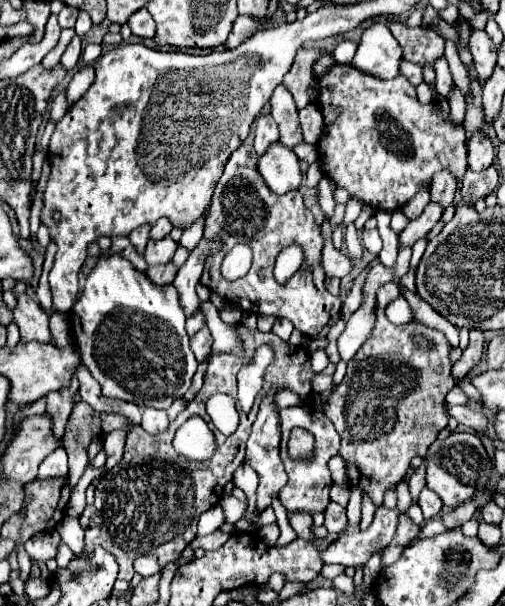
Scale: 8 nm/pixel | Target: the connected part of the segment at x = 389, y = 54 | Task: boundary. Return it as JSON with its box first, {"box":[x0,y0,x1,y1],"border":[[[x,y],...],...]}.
{"box":[352,22,402,80],"border":[[[374,22],[360,36],[352,66],[356,66],[364,74],[390,80],[396,74],[400,74],[398,70],[400,58],[402,58],[402,48],[388,30],[388,26]]]}

